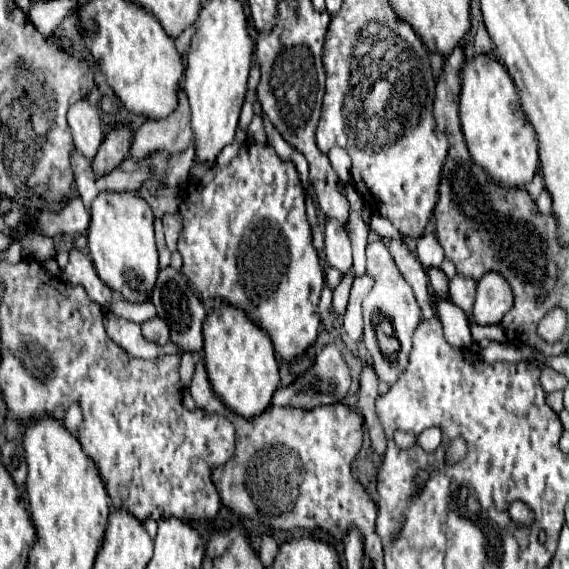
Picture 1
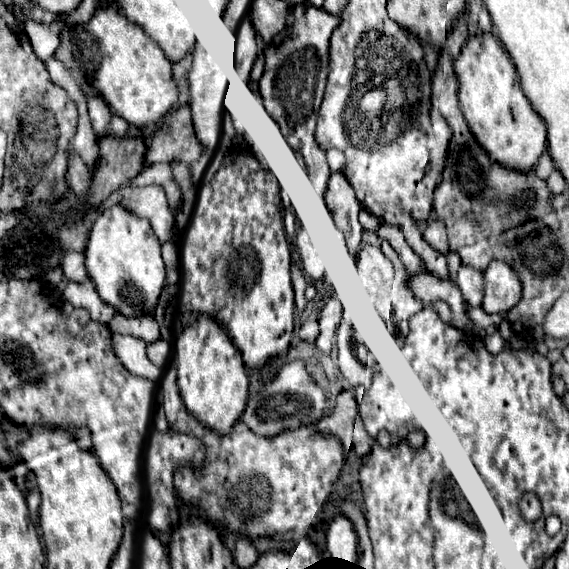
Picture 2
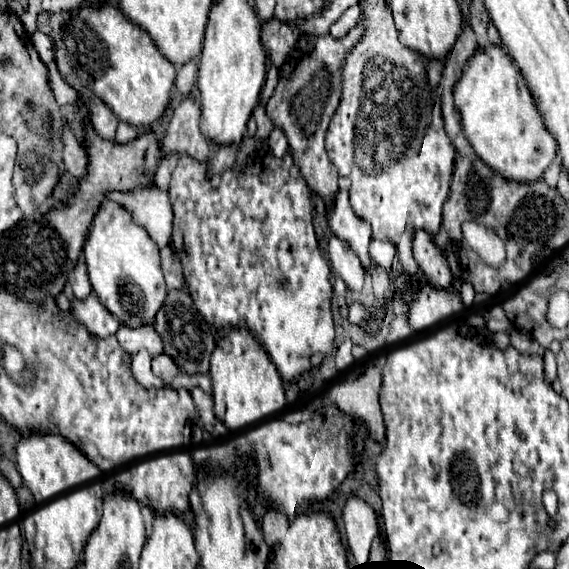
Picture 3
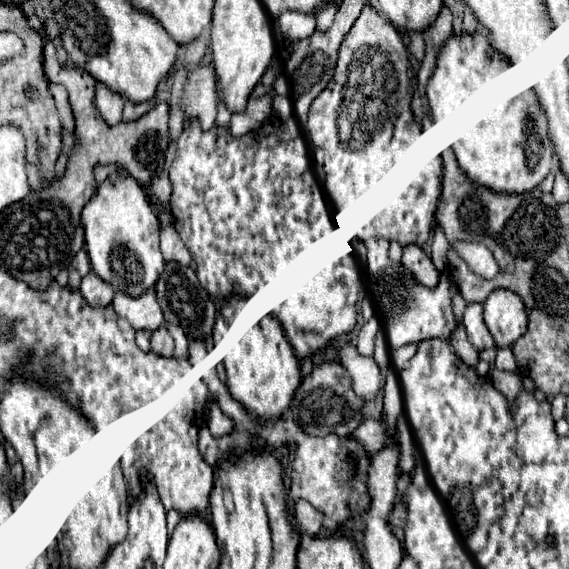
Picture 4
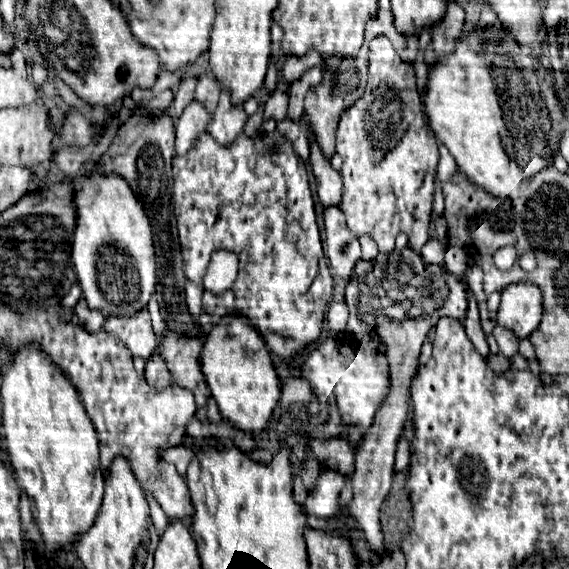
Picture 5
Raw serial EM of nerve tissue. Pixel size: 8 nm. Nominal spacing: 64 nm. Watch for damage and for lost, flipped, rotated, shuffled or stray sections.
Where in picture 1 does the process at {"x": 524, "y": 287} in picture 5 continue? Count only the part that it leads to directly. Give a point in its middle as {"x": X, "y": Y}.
{"x": 493, "y": 301}

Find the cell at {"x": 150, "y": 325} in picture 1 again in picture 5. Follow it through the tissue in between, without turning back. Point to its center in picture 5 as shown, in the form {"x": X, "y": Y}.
{"x": 158, "y": 376}

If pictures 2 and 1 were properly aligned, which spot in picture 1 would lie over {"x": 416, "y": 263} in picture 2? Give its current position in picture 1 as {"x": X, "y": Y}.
{"x": 416, "y": 280}

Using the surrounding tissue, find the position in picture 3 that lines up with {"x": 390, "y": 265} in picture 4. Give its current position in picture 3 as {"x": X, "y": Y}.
{"x": 408, "y": 254}

